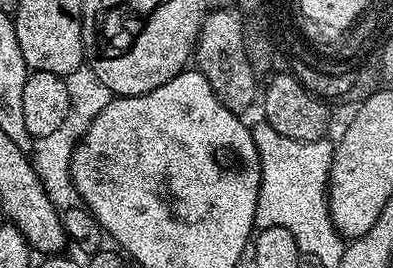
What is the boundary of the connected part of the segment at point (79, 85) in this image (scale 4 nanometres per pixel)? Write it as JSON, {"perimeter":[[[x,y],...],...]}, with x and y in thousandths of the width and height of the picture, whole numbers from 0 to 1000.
{"perimeter":[[[211,239],[204,257],[188,261],[165,295],[176,343],[173,425],[163,433],[153,478],[132,493],[130,507],[87,519],[84,552],[76,563],[87,634],[102,657],[104,683],[122,716],[125,746],[153,791],[206,765],[206,739],[178,664],[181,582],[211,504],[219,500],[221,478],[229,474],[229,455],[270,399],[285,362],[280,340],[265,328],[254,291],[234,269],[224,239]]]}

